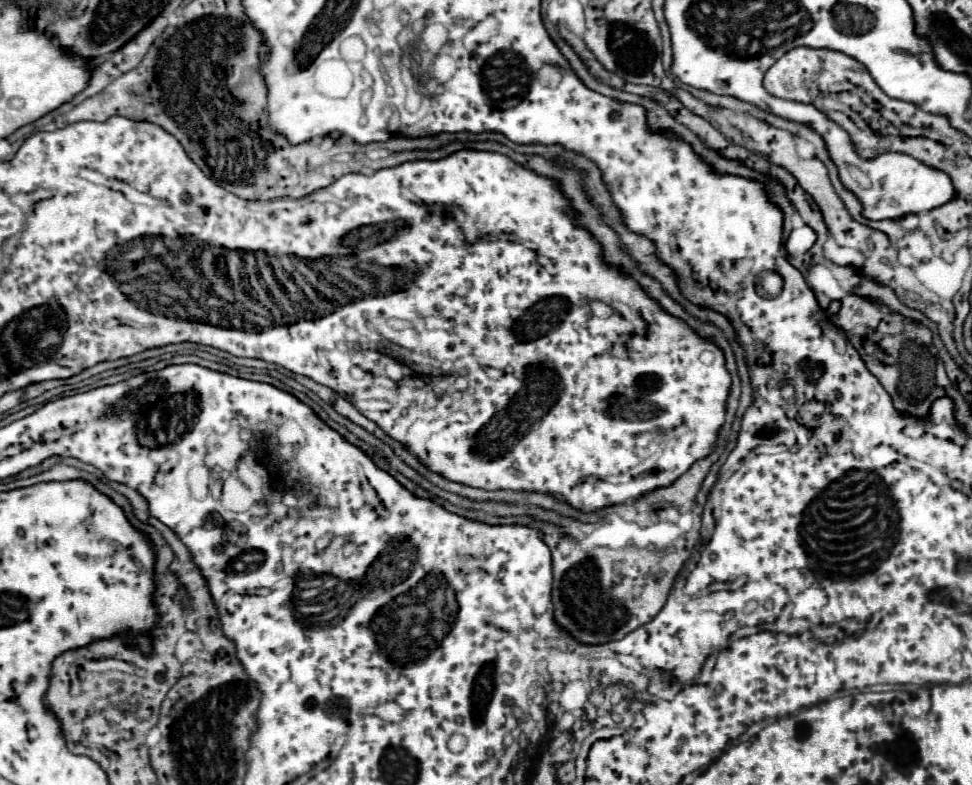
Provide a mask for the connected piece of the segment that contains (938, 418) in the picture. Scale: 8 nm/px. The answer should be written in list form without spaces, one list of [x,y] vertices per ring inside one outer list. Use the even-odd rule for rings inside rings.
[[[943,398],[943,400],[935,400],[933,408],[931,408],[931,424],[955,424],[953,420],[953,402]]]

